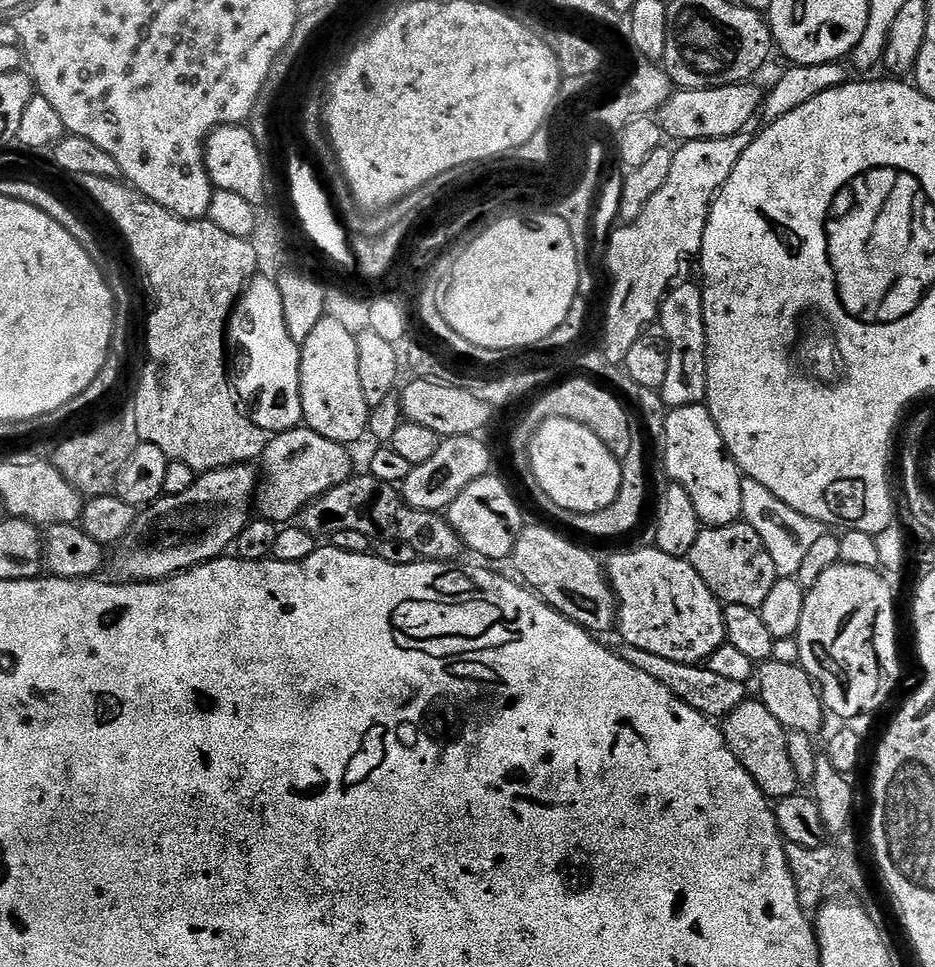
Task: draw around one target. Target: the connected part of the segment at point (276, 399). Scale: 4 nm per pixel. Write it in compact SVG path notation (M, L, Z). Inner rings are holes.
M255 275L244 288L232 317L228 319L227 343L236 351L234 356L234 388L239 399L246 405L247 415L262 430L269 434L277 432L289 432L292 428L301 427L304 419L302 410L302 394L300 393L300 350L301 345L290 338L286 330L286 318L282 314L282 294L278 290L275 280Z

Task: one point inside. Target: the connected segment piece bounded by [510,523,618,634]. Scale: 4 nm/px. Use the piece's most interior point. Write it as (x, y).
(568, 578)

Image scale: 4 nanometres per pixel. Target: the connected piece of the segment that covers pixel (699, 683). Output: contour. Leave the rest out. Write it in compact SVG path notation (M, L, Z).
M624 644L619 649L620 656L634 666L634 670L642 670L642 674L648 674L654 678L654 682L662 682L670 694L682 698L686 706L694 706L694 710L701 712L703 716L709 717L717 722L723 721L738 706L742 706L749 699L749 689L742 682L733 682L713 674L706 666L698 664L683 664L682 662L670 662L670 658L662 658L658 654L650 654L646 650L638 650L638 646Z

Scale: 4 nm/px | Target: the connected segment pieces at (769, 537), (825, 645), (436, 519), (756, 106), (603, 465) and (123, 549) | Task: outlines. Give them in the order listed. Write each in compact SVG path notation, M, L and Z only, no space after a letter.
M747 478L742 482L742 520L743 523L754 526L758 538L766 546L770 558L774 561L777 577L796 577L805 555L810 551L818 538L826 535L826 525L814 518L806 518L806 514L798 514L782 498L774 498L762 482L754 482Z
M842 563L830 566L830 570L826 570L826 574L822 574L822 578L818 578L818 582L814 582L814 586L807 589L804 605L802 606L801 625L798 626L795 635L798 650L800 651L799 665L808 671L808 677L820 689L825 709L831 715L833 712L834 715L841 716L844 719L841 721L852 722L855 716L864 716L867 712L878 711L891 698L892 691L895 690L896 683L900 680L900 652L896 649L896 604L892 601L892 596L894 596L894 590L890 586L886 586L886 582L877 569L867 568L866 566L850 566Z
M353 474L341 484L332 485L332 489L322 494L317 500L311 500L304 507L304 511L298 517L299 527L305 528L317 538L328 538L338 534L342 530L365 531L364 525L364 496L384 496L380 500L380 509L376 516L380 519L375 535L381 540L390 542L406 542L417 554L421 561L438 560L441 562L456 562L462 553L460 536L452 528L447 515L439 512L427 512L412 508L403 498L397 494L398 488L395 484L387 484L370 474Z
M755 83L727 84L724 87L679 89L669 95L667 102L663 104L658 113L658 119L665 135L676 142L689 140L713 140L715 137L730 137L738 132L745 131L754 118L758 116L763 105L763 91L754 86Z
M554 418L545 420L535 429L532 444L527 445L528 464L540 483L540 488L552 499L551 503L561 512L594 514L606 510L622 482L620 460L600 441L594 430L586 430L573 420Z
M252 464L219 468L197 475L194 486L182 494L163 495L155 504L149 504L137 515L130 534L115 545L116 572L121 581L149 584L155 580L169 580L179 572L189 572L211 560L219 560L235 545L248 521L254 516L254 501L258 496L258 472Z

